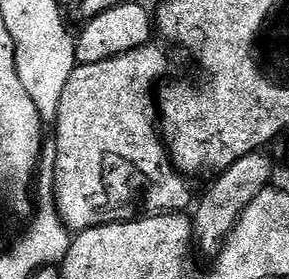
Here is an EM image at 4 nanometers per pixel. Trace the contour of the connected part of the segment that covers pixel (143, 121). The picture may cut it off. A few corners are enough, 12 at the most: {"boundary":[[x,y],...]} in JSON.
{"boundary":[[159,47],[80,62],[53,202],[72,233],[192,206],[157,130]]}

